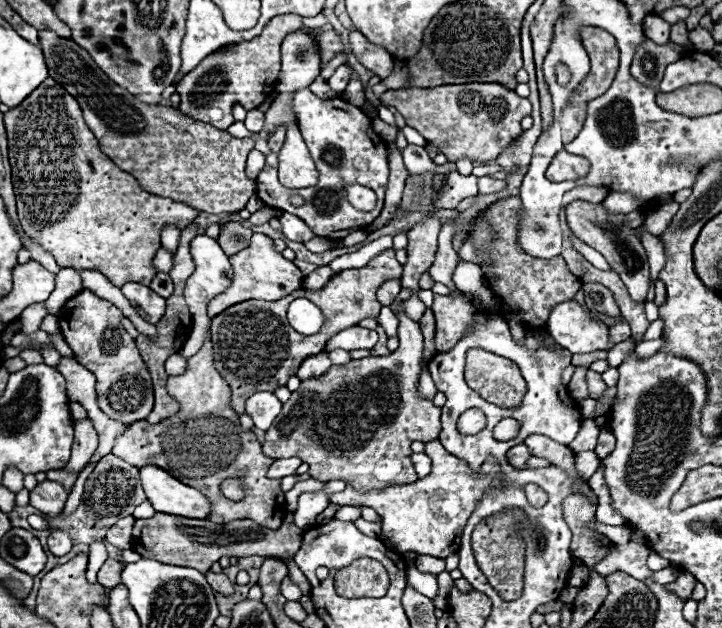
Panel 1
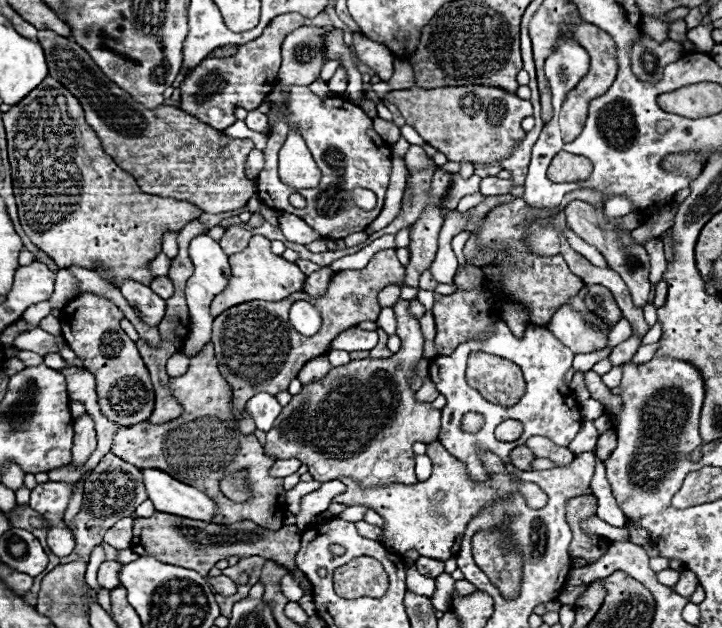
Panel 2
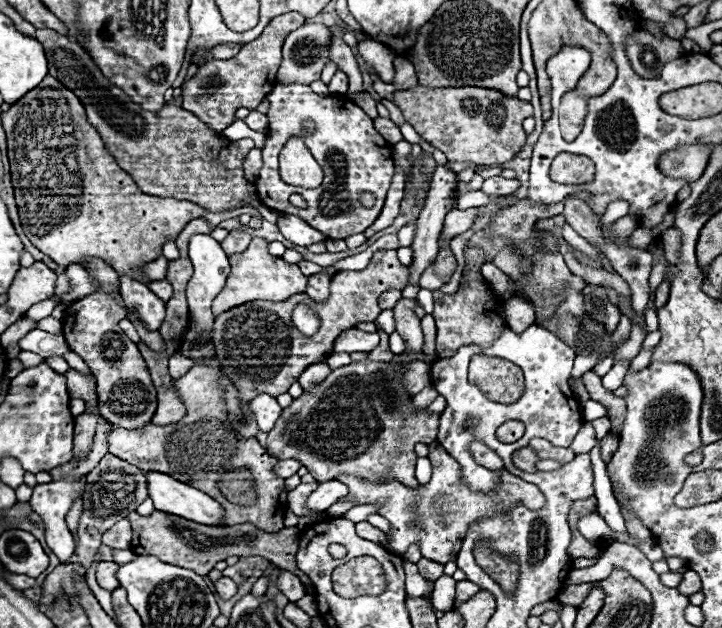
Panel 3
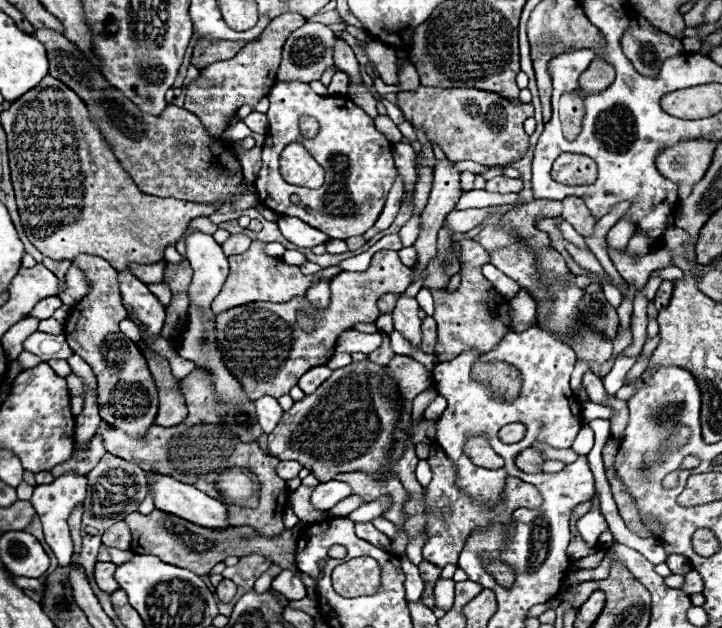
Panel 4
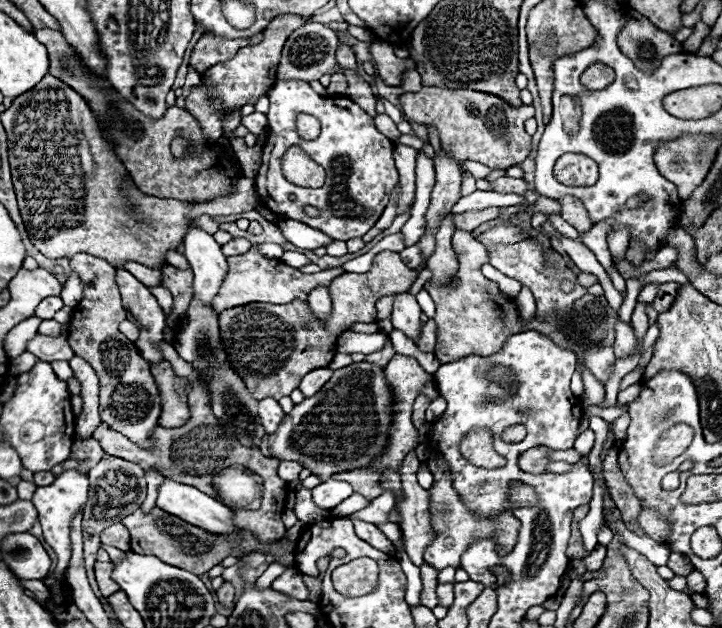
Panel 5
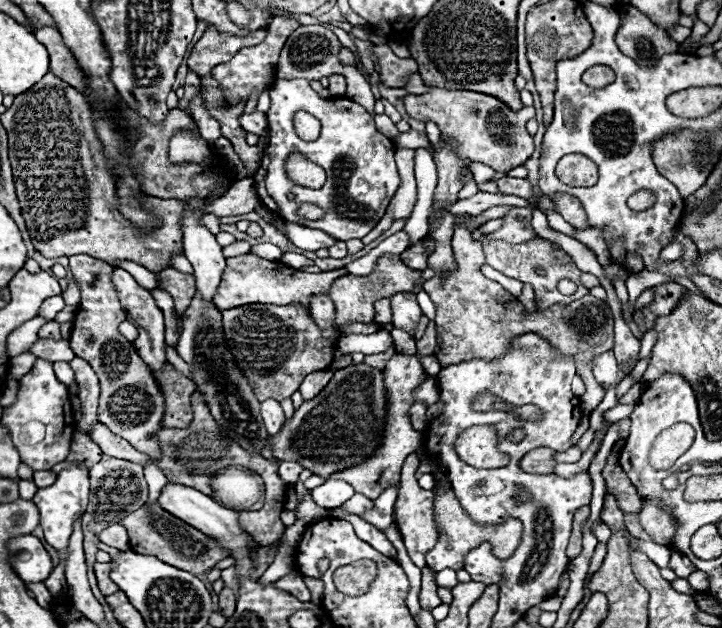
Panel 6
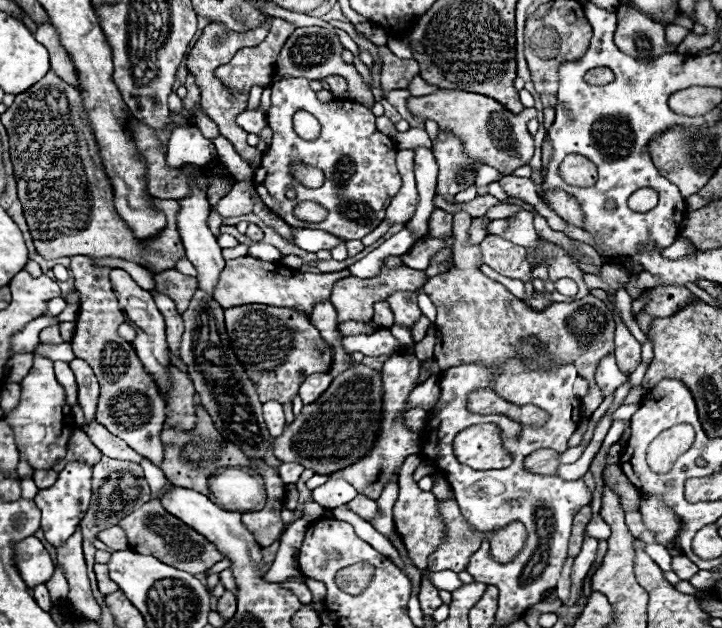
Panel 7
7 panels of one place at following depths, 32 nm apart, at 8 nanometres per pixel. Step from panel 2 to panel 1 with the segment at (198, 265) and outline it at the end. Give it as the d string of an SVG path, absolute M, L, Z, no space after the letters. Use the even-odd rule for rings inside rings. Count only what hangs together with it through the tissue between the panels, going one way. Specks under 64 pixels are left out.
M196 236L196 238L190 242L190 254L192 254L192 258L194 258L196 270L194 270L194 274L188 278L184 294L186 294L186 302L188 302L188 308L190 308L193 321L188 339L186 339L182 349L178 352L186 358L198 352L200 346L204 344L204 336L208 336L208 328L210 328L210 318L208 318L208 312L206 312L208 302L230 286L230 276L232 276L232 266L230 266L230 262L228 262L228 256L222 252L222 248L218 246L218 242L216 242L214 238L210 238L210 236Z

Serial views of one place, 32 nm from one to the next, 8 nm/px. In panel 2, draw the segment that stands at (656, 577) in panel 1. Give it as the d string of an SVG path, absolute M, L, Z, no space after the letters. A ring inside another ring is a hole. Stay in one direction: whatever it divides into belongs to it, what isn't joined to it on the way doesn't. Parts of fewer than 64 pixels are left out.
M668 568L656 573L656 576L661 584L671 587L678 582L680 573Z

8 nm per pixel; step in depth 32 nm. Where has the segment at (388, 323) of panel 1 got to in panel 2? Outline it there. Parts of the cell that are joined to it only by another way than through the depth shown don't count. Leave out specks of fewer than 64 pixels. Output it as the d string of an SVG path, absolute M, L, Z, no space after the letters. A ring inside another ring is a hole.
M383 308L376 320L379 328L382 328L389 336L396 333L396 317L392 308Z

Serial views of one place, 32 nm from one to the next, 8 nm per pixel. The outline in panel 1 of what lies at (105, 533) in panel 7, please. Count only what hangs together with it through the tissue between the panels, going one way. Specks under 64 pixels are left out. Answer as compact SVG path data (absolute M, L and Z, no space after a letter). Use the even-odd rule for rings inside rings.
M126 516L126 518L122 518L116 526L112 526L106 532L106 538L104 540L110 542L112 546L120 548L120 550L126 550L132 544L132 526L134 526L134 518L132 516Z

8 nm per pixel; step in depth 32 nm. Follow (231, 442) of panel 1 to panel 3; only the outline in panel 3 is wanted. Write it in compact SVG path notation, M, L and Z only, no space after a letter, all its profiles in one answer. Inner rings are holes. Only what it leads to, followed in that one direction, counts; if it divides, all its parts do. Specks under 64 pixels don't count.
M194 362L192 370L174 380L174 388L178 390L184 406L186 416L178 424L170 426L154 426L148 424L146 432L128 432L122 428L112 430L108 434L108 452L114 456L122 456L122 460L130 460L130 464L138 464L142 470L156 470L166 472L174 476L176 480L182 480L190 486L196 486L198 490L206 492L208 496L214 496L224 510L226 510L226 524L254 524L256 528L262 528L264 532L280 532L284 528L284 512L286 512L286 490L284 480L274 476L274 464L278 458L264 452L264 448L258 444L256 438L244 440L240 434L236 434L228 420L226 420L226 408L222 400L222 392L218 388L218 372L208 366ZM234 468L248 468L256 480L256 506L240 506L228 502L220 490L216 488L218 478Z

